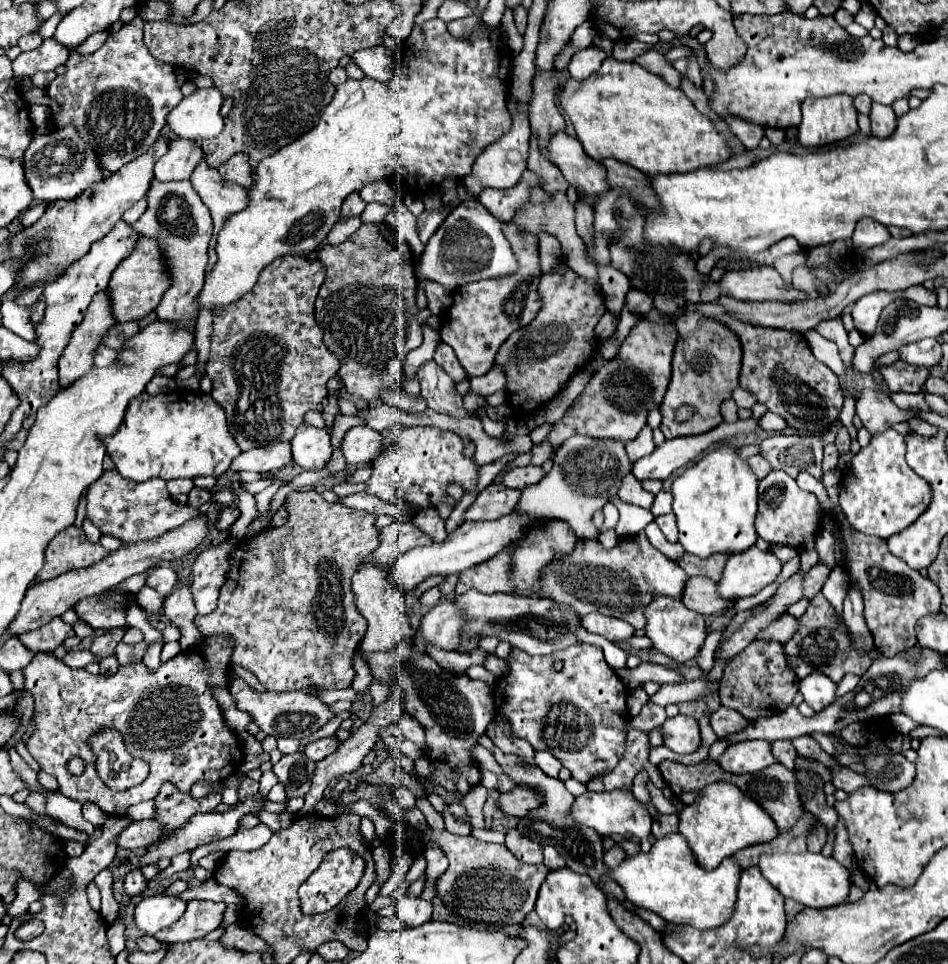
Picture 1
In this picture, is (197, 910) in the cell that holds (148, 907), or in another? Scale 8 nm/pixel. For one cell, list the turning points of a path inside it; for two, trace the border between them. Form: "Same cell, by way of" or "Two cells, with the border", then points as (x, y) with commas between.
Two cells, with the border (154, 935), (159, 930), (172, 926), (177, 922), (186, 912), (188, 902)

